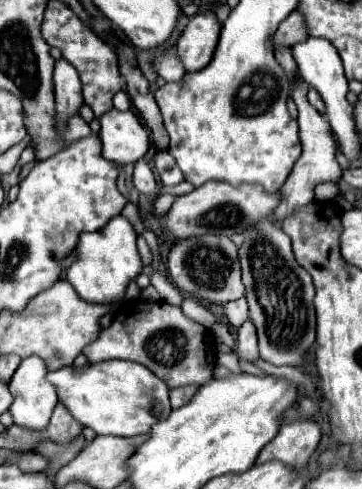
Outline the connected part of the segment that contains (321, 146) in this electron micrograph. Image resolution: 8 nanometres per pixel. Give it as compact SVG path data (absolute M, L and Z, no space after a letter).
M297 77L297 89L293 89L291 97L293 101L297 103L297 109L299 109L299 137L301 141L301 147L303 147L303 153L301 157L297 159L291 175L287 177L285 185L281 187L279 195L279 205L273 213L273 217L277 221L285 219L287 213L293 213L293 209L301 207L301 205L307 205L313 201L313 187L317 183L323 183L323 181L331 181L331 183L337 183L341 177L342 169L335 159L335 141L333 141L333 135L331 135L331 127L329 123L325 121L323 115L319 115L307 101L305 97L307 93L307 85L301 81L301 77Z

